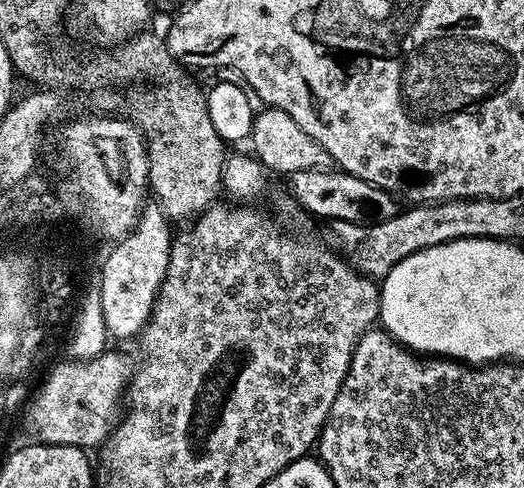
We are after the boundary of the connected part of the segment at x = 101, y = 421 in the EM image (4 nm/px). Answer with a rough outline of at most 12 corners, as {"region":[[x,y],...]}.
{"region":[[122,354],[58,362],[26,418],[37,441],[101,447],[132,377]]}

